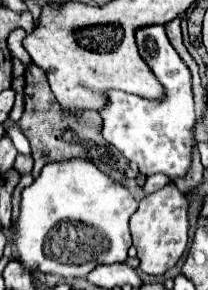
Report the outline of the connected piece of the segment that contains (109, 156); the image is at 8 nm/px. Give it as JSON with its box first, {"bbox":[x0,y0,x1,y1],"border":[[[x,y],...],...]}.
{"bbox":[17,62,128,184],"border":[[[30,62],[30,66],[26,68],[24,80],[26,80],[26,84],[24,84],[26,108],[24,108],[24,114],[17,124],[32,146],[32,158],[34,158],[32,174],[38,176],[40,168],[50,160],[58,162],[58,160],[70,160],[70,158],[80,156],[80,158],[88,158],[90,162],[94,162],[116,184],[124,184],[128,160],[116,148],[112,148],[112,144],[108,144],[102,138],[100,114],[96,114],[92,110],[76,110],[76,112],[64,110],[60,106],[60,102],[52,96],[52,90],[48,86],[44,70],[38,68],[34,62]]]}

